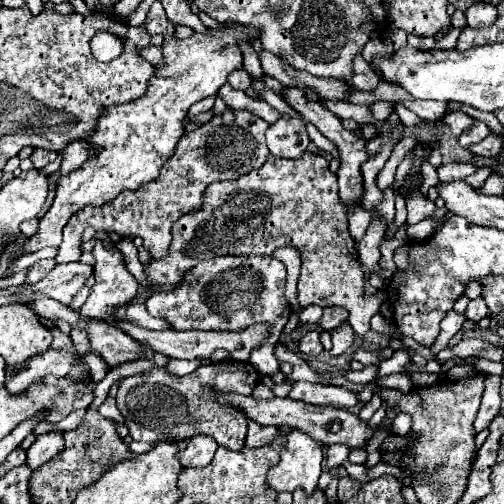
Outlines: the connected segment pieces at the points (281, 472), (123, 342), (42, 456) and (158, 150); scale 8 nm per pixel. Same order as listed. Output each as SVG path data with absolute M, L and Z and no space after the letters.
M298 428L290 430L280 450L280 462L268 472L270 488L276 492L292 492L302 486L306 492L314 492L322 472L322 448L324 444L312 440Z
M110 322L92 324L92 328L88 328L88 336L92 336L92 350L112 368L142 358L142 344L136 344L136 340L132 340L126 332L116 330Z
M62 432L40 434L40 436L36 436L36 442L28 450L26 464L36 470L42 464L46 464L48 460L52 460L54 456L58 456L62 450L64 450L64 434Z
M222 26L222 30L210 30L210 34L192 34L184 40L166 38L162 42L164 58L154 64L144 96L126 104L108 106L100 112L94 134L88 138L88 144L98 148L98 152L88 156L76 172L56 180L56 198L50 210L40 218L38 232L24 240L22 254L32 254L46 246L58 248L62 242L62 228L72 214L86 206L104 206L122 190L134 192L142 184L154 180L184 134L182 122L188 108L206 96L216 96L220 86L226 84L228 74L242 68L242 52L236 46L238 38L248 40L244 32L228 26Z

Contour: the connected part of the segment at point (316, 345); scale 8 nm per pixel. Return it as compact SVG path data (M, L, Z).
M316 330L306 332L300 340L300 352L304 352L306 356L318 356L322 352L322 344L320 344L320 336Z

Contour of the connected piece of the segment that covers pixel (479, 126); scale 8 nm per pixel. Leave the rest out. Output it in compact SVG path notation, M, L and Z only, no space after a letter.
M476 122L474 126L470 126L468 130L462 132L462 136L458 138L458 142L460 142L462 148L466 148L468 144L474 144L474 142L484 140L488 134L490 134L490 128L484 122Z

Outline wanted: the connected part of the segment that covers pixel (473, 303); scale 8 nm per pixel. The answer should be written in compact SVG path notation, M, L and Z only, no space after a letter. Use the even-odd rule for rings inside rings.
M476 298L476 300L470 300L468 308L466 308L466 318L472 320L472 322L480 322L486 314L488 314L488 308L486 308L486 302L484 298Z

